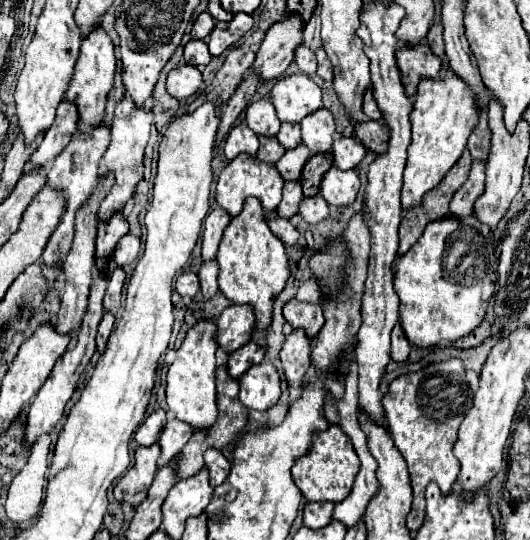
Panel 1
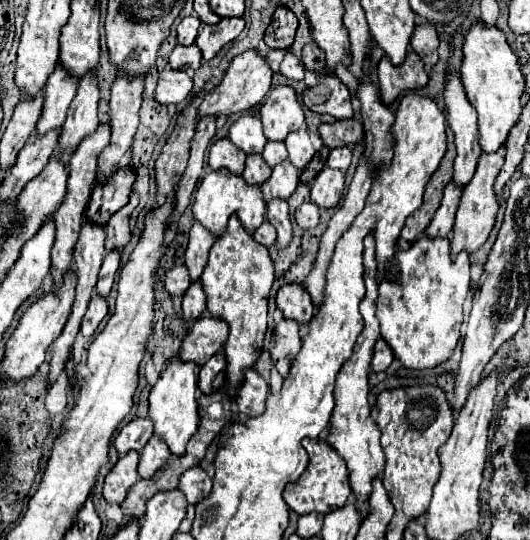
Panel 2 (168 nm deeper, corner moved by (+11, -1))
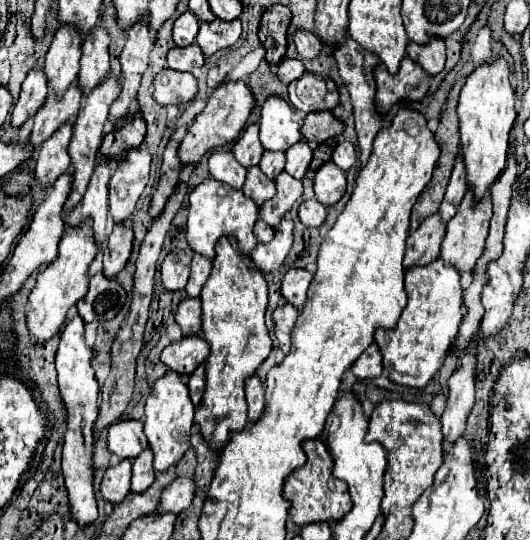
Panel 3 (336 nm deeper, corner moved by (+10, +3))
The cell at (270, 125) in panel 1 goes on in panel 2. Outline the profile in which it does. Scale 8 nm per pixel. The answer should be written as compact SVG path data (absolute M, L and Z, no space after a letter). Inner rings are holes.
M241 115L239 121L233 123L233 127L229 131L229 139L245 155L261 153L267 143L263 129L261 129L261 121L255 115Z

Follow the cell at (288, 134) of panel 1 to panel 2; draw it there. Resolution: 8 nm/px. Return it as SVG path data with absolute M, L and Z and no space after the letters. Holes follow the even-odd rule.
M267 141L263 153L261 153L263 161L269 165L269 167L275 167L279 163L283 163L287 159L287 149L283 143L275 143L275 141Z

